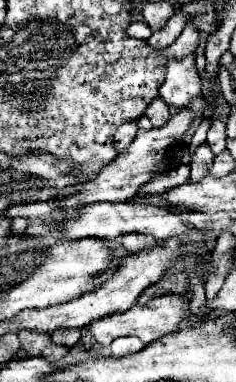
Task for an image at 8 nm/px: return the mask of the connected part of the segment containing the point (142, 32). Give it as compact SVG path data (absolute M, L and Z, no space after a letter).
M139 21L139 23L131 23L129 29L127 29L127 35L137 37L137 39L145 39L145 41L151 37L151 33L153 33L151 27L145 25L145 23L141 23L141 21Z

